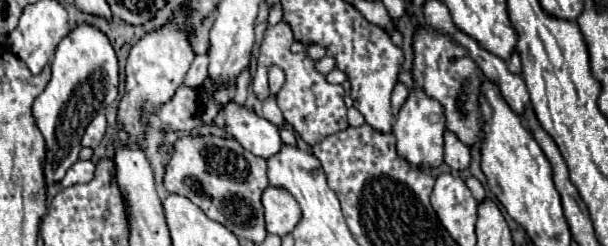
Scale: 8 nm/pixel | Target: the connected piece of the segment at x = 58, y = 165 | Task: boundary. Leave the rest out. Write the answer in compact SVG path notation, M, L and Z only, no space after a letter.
M77 23L61 43L53 57L53 75L45 91L35 99L33 115L47 141L45 179L49 183L61 181L67 169L79 159L81 137L89 121L113 103L119 87L119 65L115 49L107 35L89 23Z

